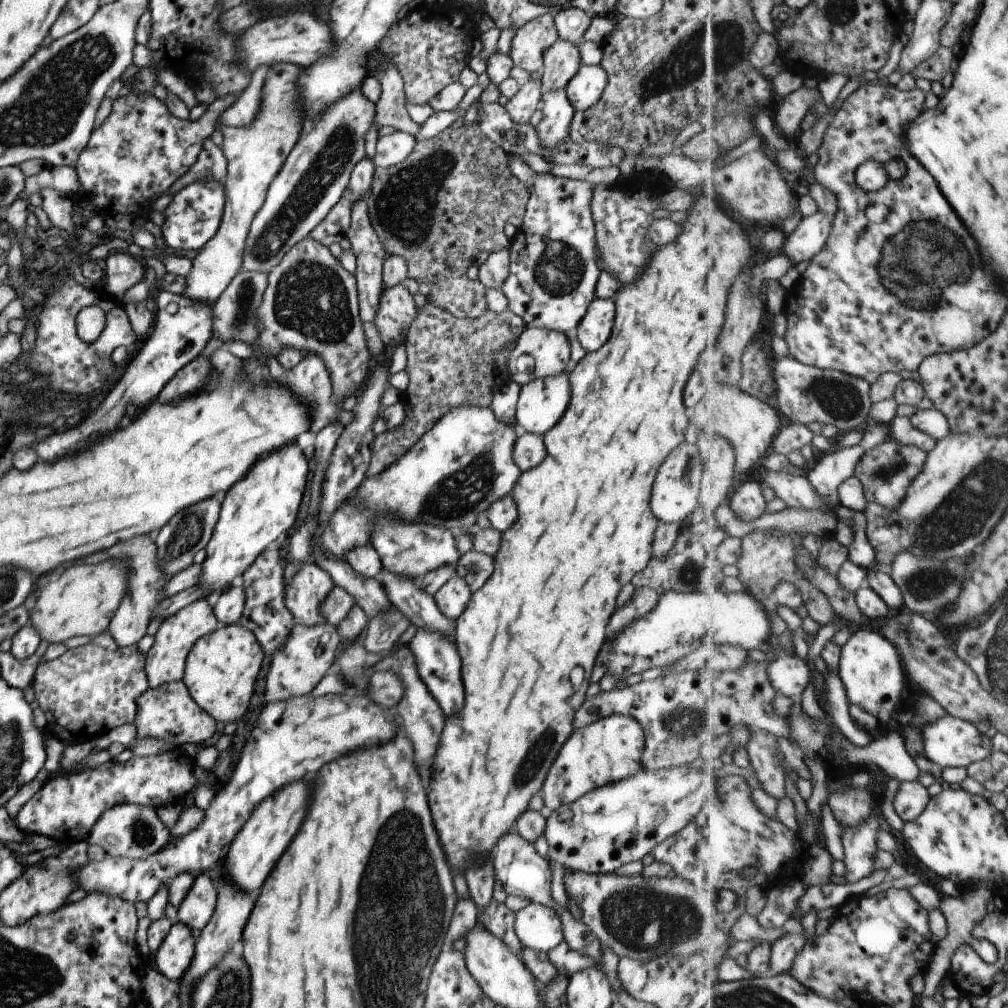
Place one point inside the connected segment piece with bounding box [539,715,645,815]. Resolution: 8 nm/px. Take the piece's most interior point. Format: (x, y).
(603, 753)

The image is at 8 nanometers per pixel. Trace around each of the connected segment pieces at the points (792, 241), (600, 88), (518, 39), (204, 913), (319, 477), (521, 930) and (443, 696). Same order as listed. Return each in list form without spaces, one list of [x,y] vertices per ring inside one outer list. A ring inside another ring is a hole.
[[[822,211],[803,217],[794,233],[788,237],[783,253],[794,260],[794,264],[809,261],[819,255],[831,238],[834,219]]]
[[[581,65],[565,86],[566,96],[575,111],[586,111],[600,100],[606,84],[607,72],[601,65]]]
[[[543,12],[540,18],[524,24],[512,39],[509,57],[513,66],[518,66],[531,74],[543,70],[542,54],[559,39],[553,12]]]
[[[210,873],[197,875],[186,898],[177,908],[179,922],[184,922],[192,929],[202,930],[214,914],[217,894],[218,891]]]
[[[334,422],[334,424],[328,424],[316,434],[314,448],[317,466],[314,470],[314,476],[312,476],[312,494],[308,508],[312,516],[318,514],[318,506],[320,506],[320,500],[322,500],[322,484],[325,481],[326,468],[330,464],[330,454],[332,454],[344,427],[342,422]]]
[[[534,902],[515,913],[515,932],[523,946],[536,952],[548,953],[564,940],[556,910]]]
[[[417,628],[416,634],[409,642],[410,652],[416,660],[418,674],[430,694],[440,704],[444,714],[454,714],[454,710],[462,708],[464,702],[464,690],[462,690],[462,680],[460,680],[460,656],[456,650],[456,643],[453,638],[446,638],[440,632],[430,632],[424,628]]]

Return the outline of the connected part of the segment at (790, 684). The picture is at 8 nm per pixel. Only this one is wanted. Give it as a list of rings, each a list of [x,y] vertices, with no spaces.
[[[782,655],[770,663],[768,674],[772,680],[772,686],[779,693],[792,697],[802,698],[806,688],[812,682],[812,672],[809,662],[802,657],[795,655]]]

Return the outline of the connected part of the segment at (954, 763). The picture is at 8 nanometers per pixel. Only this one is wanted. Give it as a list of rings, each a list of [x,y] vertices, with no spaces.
[[[952,714],[944,716],[942,720],[925,725],[924,742],[926,742],[926,757],[930,761],[940,764],[944,770],[950,767],[972,766],[975,762],[982,762],[994,752],[992,737],[982,732],[978,725],[958,718]]]

